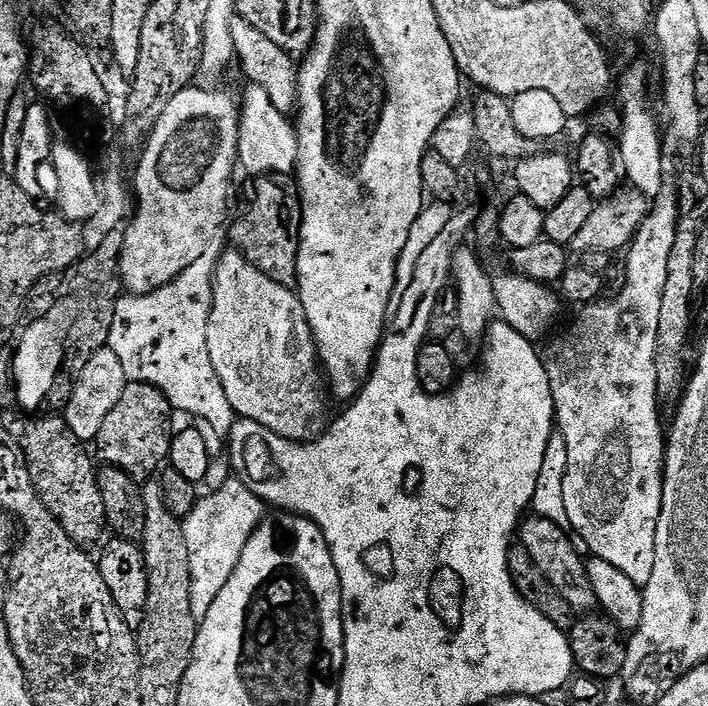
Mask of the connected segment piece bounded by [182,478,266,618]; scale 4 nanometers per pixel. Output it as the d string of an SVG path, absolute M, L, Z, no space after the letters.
M231 478L217 493L207 493L197 499L196 508L188 516L183 517L186 550L190 554L190 610L194 610L197 618L203 618L214 606L214 598L222 594L222 586L230 582L230 574L234 574L234 566L238 566L238 558L242 558L242 550L246 550L246 542L266 519L266 505L244 485L239 478Z

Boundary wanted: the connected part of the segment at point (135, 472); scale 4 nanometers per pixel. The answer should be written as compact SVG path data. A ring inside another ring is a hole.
M128 383L122 390L122 398L118 398L118 406L106 414L94 447L100 451L105 465L120 468L137 478L151 477L155 473L152 471L168 459L174 435L172 416L174 409L159 389L148 384Z

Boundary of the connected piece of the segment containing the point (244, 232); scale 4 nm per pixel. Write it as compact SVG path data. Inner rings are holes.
M260 178L255 181L256 197L248 213L232 228L231 247L241 252L262 274L266 274L283 288L295 289L298 274L298 246L300 225L288 209L288 196L275 184L275 179Z

